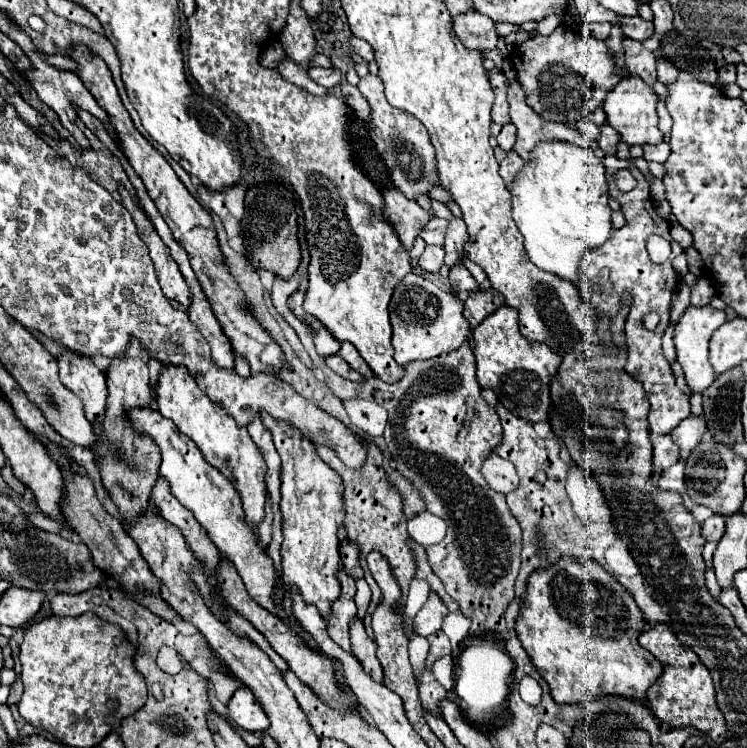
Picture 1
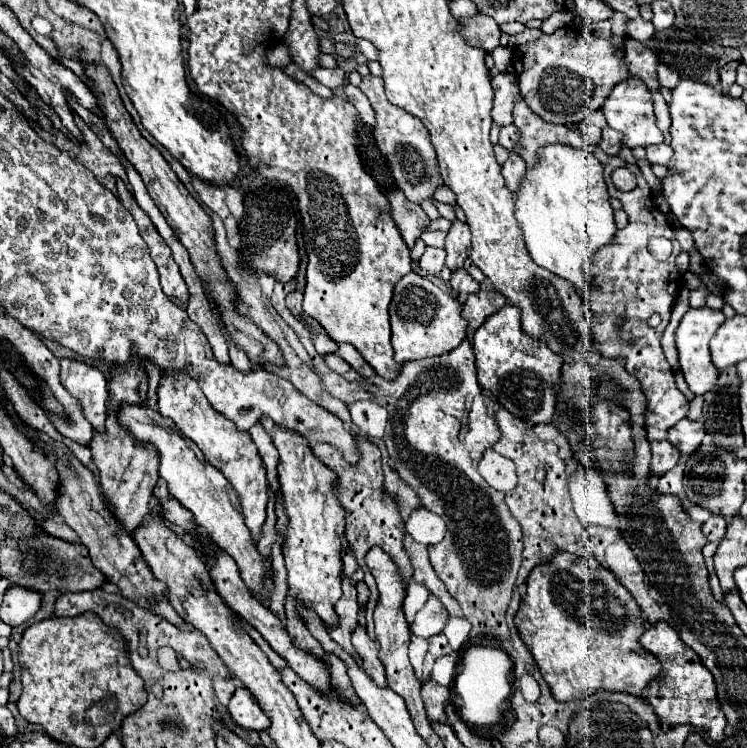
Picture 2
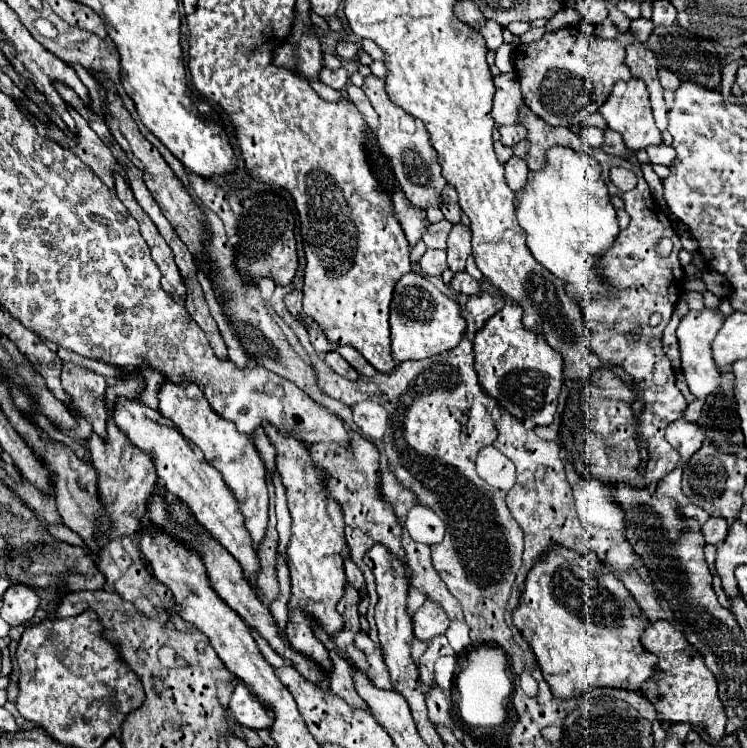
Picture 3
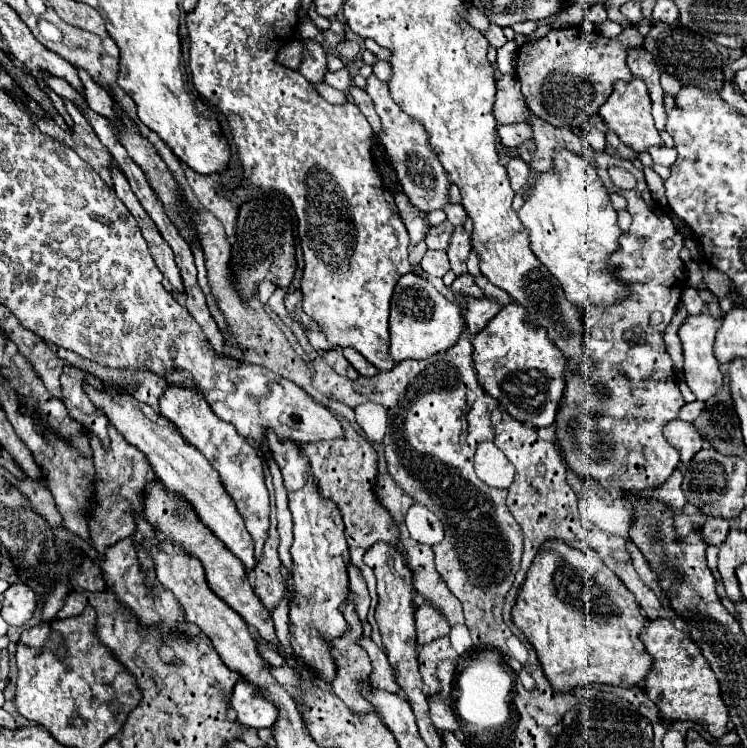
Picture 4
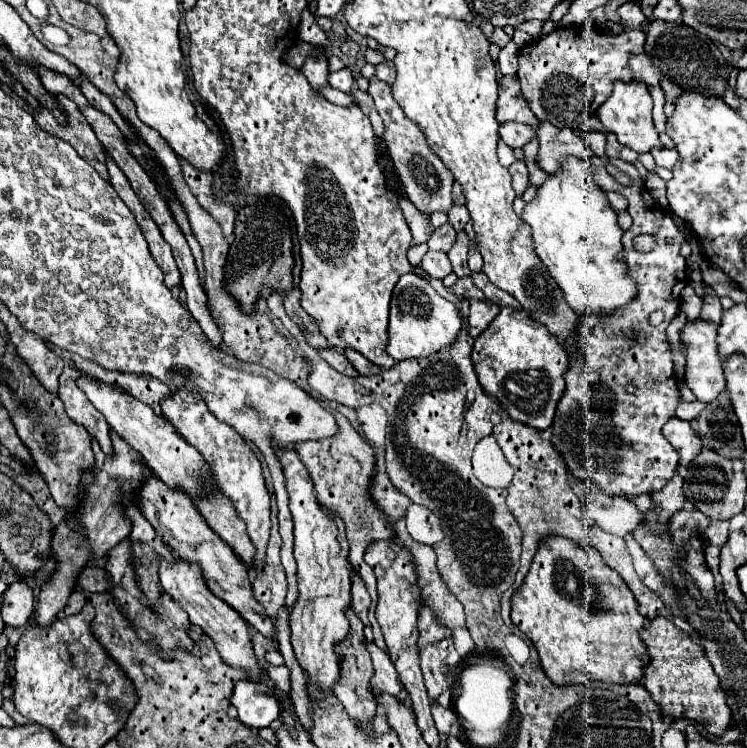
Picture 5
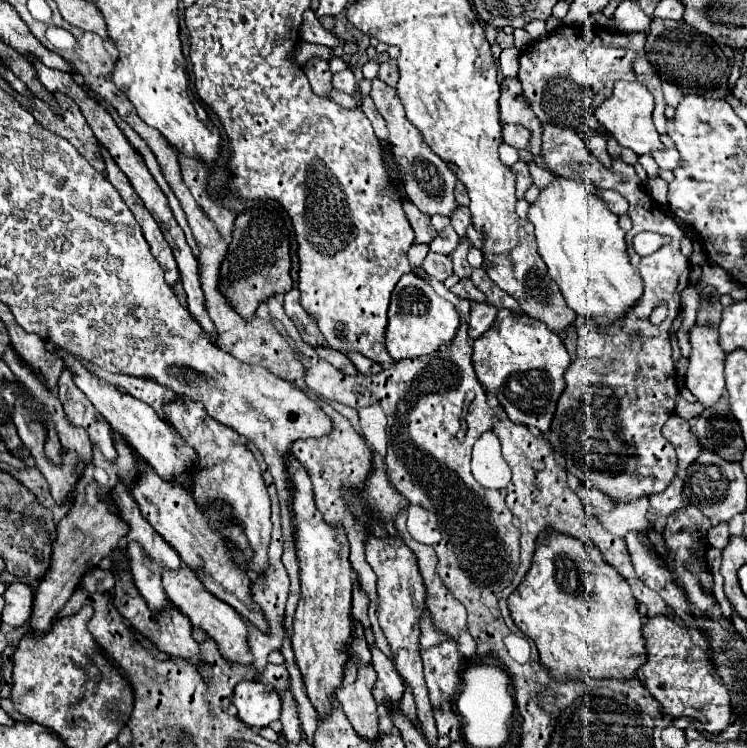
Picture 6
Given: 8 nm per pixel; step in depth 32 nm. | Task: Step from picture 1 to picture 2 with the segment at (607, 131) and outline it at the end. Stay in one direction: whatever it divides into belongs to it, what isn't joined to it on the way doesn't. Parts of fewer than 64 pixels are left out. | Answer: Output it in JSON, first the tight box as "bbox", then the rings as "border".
{"bbox":[598,126,622,156],"border":[[[610,126],[602,128],[602,140],[598,144],[606,154],[610,156],[616,156],[620,152],[620,146],[622,146],[622,140],[620,140],[620,132],[612,130]]]}

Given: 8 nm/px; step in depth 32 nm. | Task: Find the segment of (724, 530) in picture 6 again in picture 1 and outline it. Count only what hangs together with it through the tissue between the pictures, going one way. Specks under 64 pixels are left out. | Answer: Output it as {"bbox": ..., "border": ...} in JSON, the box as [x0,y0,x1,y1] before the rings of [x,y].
{"bbox":[700,514,726,540],"border":[[[712,514],[710,518],[706,518],[706,520],[700,524],[700,534],[702,534],[706,540],[720,540],[720,536],[724,534],[724,522],[726,522],[724,516]]]}

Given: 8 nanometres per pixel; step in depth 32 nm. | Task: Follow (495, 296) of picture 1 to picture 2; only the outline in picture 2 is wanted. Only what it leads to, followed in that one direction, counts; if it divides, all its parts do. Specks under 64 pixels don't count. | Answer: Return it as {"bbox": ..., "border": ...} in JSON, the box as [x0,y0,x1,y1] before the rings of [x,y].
{"bbox":[462,290,506,334],"border":[[[478,290],[478,292],[470,294],[464,304],[464,310],[462,310],[462,316],[468,320],[468,332],[474,334],[478,330],[478,326],[488,316],[498,312],[504,304],[506,304],[504,296],[500,296],[500,292],[496,292],[496,290]]]}

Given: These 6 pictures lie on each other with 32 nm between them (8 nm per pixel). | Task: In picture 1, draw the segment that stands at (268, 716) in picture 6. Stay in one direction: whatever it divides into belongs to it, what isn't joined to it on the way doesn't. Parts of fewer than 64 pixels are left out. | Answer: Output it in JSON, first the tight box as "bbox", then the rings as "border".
{"bbox":[228,688,268,732],"border":[[[238,688],[228,702],[228,716],[230,720],[248,732],[262,732],[268,730],[268,716],[262,710],[260,702],[254,698],[248,688]]]}

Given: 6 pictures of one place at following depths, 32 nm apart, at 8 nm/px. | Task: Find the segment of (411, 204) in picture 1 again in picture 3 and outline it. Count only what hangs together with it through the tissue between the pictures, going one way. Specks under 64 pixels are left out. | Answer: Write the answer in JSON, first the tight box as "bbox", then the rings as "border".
{"bbox":[392,192,428,246],"border":[[[394,192],[394,194],[392,194],[392,204],[394,204],[396,220],[400,222],[408,244],[414,246],[414,244],[422,238],[424,228],[428,228],[426,212],[424,212],[422,208],[414,206],[412,202],[408,202],[402,192]]]}

